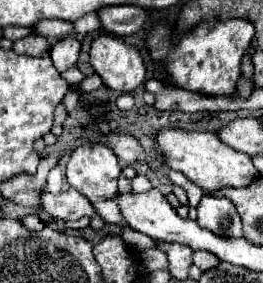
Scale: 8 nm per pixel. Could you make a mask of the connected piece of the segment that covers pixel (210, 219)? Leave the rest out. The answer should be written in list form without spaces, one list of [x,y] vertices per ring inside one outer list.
[[[204,194],[198,206],[196,222],[202,228],[226,238],[242,236],[242,222],[238,218],[238,210],[234,210],[234,202],[230,202],[228,198],[214,198],[212,194]]]

